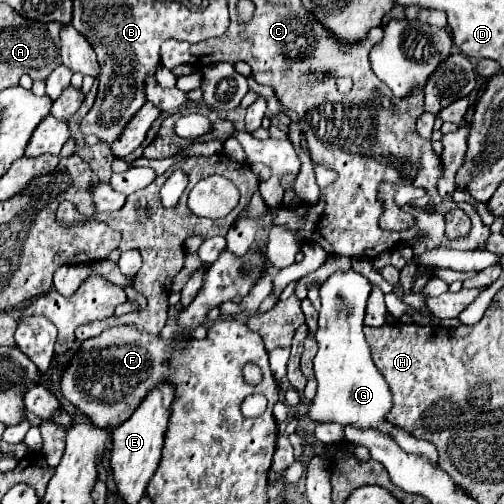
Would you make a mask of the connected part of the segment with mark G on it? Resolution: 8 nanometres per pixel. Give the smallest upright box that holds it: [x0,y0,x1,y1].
[308,271,438,463]

